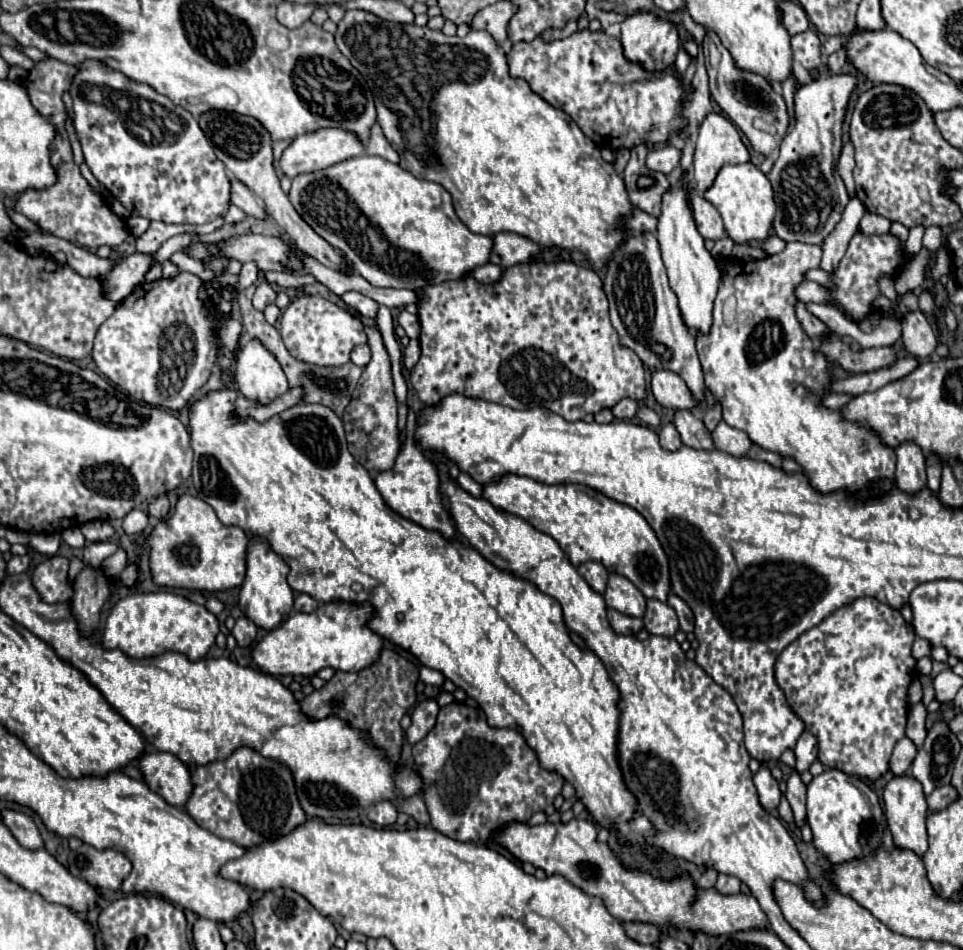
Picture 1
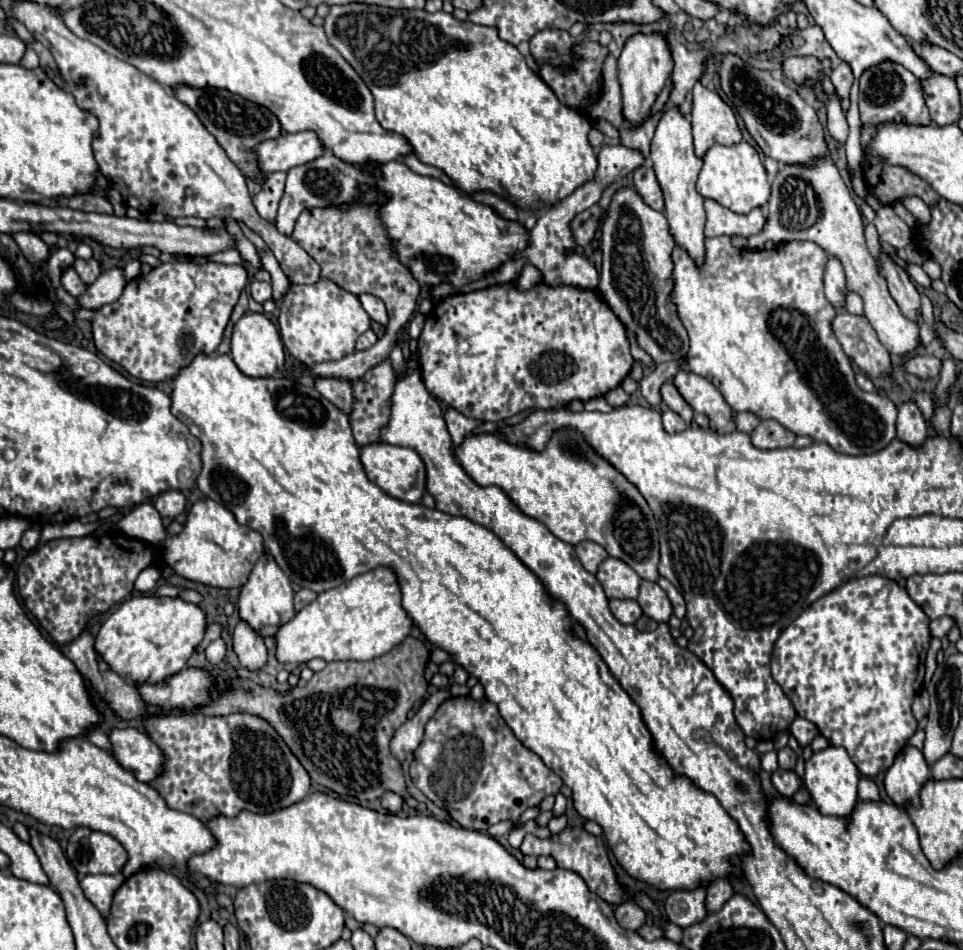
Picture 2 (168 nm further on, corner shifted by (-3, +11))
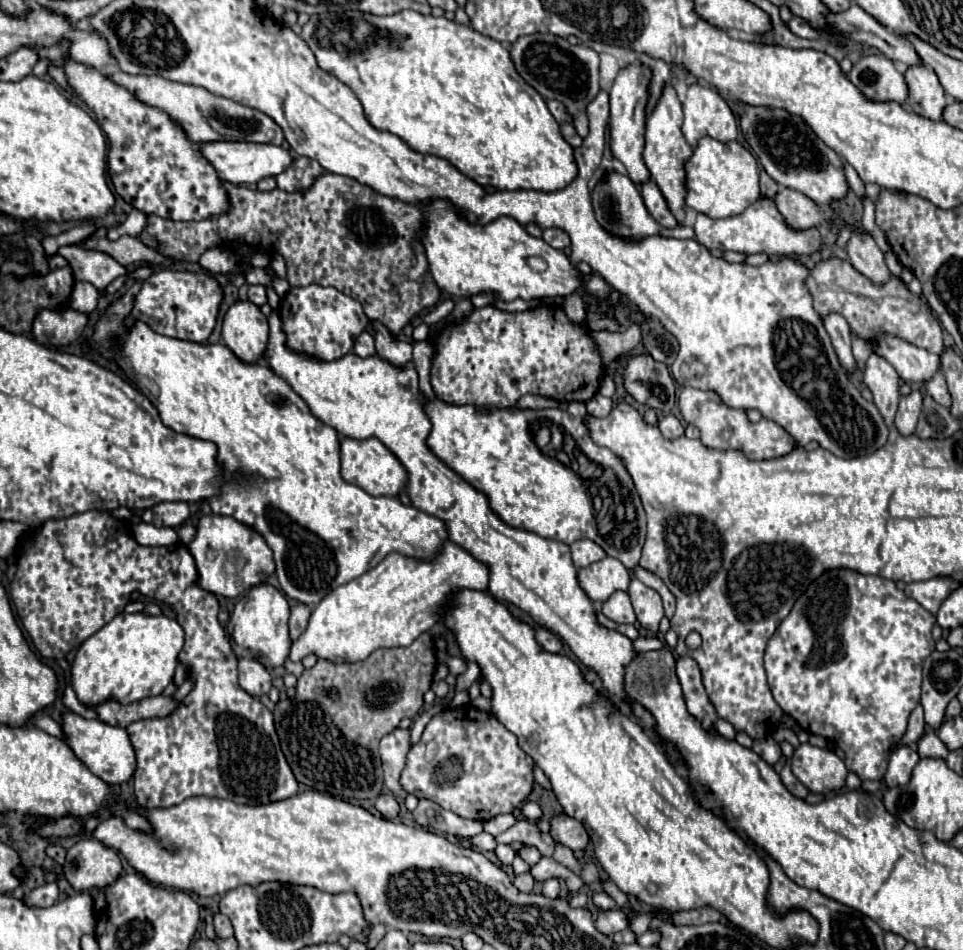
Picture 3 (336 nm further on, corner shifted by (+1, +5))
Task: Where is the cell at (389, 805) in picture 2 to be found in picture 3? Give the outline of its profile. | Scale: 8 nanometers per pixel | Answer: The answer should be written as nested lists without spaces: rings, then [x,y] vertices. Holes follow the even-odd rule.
[[[381,794],[381,796],[377,798],[375,808],[377,808],[387,820],[395,820],[397,814],[399,814],[399,804],[397,804],[397,800],[395,800],[393,794]]]

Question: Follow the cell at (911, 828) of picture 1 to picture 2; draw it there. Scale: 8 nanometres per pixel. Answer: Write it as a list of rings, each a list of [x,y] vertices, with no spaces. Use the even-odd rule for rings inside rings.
[[[905,746],[905,748],[897,754],[893,766],[891,766],[891,768],[887,770],[887,774],[885,774],[885,790],[887,790],[889,798],[891,798],[897,806],[903,806],[905,800],[917,800],[917,792],[921,790],[921,786],[925,784],[925,780],[929,780],[929,764],[925,762],[923,752],[921,752],[919,748],[915,748],[915,746]]]

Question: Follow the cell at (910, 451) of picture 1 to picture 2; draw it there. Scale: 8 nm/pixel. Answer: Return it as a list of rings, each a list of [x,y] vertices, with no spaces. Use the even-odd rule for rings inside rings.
[[[913,400],[903,402],[899,406],[897,438],[911,446],[919,446],[927,438],[927,422],[925,422],[919,406]]]

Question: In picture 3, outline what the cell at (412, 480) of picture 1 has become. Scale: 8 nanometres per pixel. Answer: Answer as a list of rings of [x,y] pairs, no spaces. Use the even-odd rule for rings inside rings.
[[[377,438],[341,440],[341,476],[343,480],[363,488],[371,496],[399,496],[407,488],[407,470],[399,458]]]

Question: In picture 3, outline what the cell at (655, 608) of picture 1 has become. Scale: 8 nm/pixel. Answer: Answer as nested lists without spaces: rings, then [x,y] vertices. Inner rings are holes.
[[[637,578],[631,580],[631,586],[629,586],[627,594],[631,594],[631,604],[635,608],[639,624],[645,630],[657,634],[659,632],[659,622],[663,618],[661,596],[653,588],[649,588],[643,582],[639,582]]]

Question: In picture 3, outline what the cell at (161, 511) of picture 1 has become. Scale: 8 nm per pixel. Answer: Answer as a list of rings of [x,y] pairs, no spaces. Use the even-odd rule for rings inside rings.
[[[159,502],[149,510],[145,510],[141,514],[141,520],[155,526],[177,528],[187,520],[187,516],[189,516],[189,506],[185,502]]]

